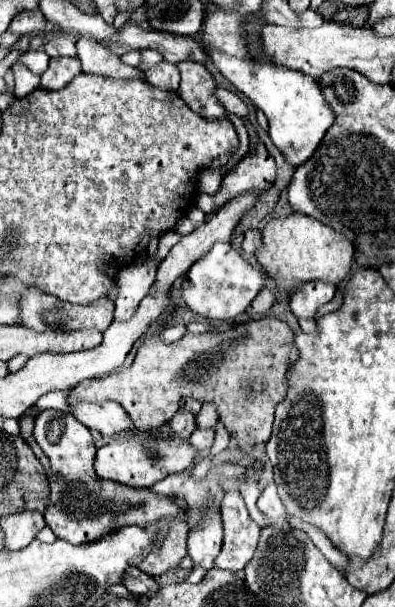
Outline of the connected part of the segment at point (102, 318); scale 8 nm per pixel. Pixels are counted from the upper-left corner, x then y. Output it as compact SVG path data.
M27 288L23 292L23 296L19 296L19 300L17 300L17 308L19 308L19 322L33 330L45 330L45 326L53 326L53 328L61 328L61 330L97 328L103 332L113 322L113 312L115 312L115 304L107 296L95 300L93 304L79 306L79 304L63 302L51 294L45 294L39 288Z

